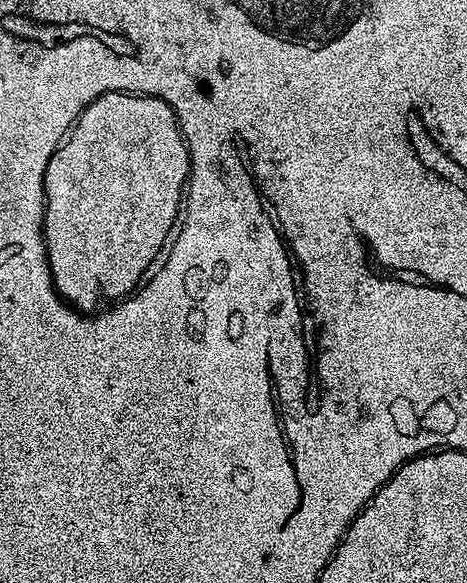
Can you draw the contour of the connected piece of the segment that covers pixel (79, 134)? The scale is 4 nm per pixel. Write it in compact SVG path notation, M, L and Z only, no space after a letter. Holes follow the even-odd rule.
M118 86L116 92L108 92L100 98L102 102L97 99L92 104L88 104L88 108L84 108L82 111L85 114L90 114L90 118L94 118L94 114L98 114L98 118L102 118L102 126L94 126L94 122L90 122L90 130L82 130L81 120L75 117L70 133L58 143L56 152L52 156L52 160L48 160L48 168L44 172L46 211L44 212L42 235L46 241L46 262L50 266L50 275L58 295L69 306L83 312L94 312L103 304L113 303L116 298L114 286L118 286L117 297L121 300L139 298L140 288L149 288L151 284L155 284L160 274L168 265L172 264L174 251L180 245L178 238L182 235L184 228L192 225L194 217L194 198L190 186L193 185L192 177L197 166L196 153L189 146L189 139L184 138L182 118L179 118L179 114L173 111L172 104L166 102L164 96L158 96L152 92L142 94L142 90L127 89L124 86ZM70 241L74 241L74 246L62 250L62 246L68 245Z

